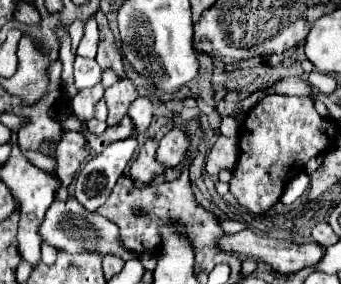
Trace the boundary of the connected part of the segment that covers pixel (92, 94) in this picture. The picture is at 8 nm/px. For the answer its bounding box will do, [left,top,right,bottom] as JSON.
[71,84,103,120]

